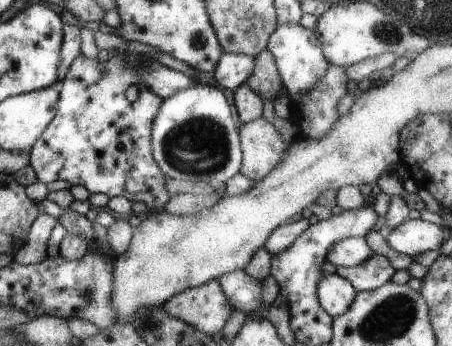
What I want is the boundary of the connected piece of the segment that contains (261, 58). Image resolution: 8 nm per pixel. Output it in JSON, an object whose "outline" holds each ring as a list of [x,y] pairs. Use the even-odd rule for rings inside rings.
{"outline":[[[267,49],[255,57],[255,68],[247,79],[247,84],[262,98],[262,101],[274,102],[284,88],[275,59]]]}

